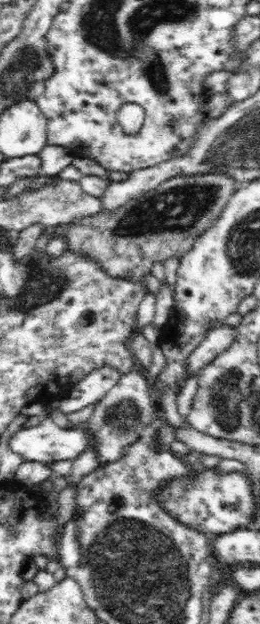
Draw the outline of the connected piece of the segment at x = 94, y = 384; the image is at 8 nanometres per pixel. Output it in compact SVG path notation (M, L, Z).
M103 365L95 371L91 371L81 381L61 398L59 411L63 414L75 413L99 402L111 387L113 387L122 376L120 371Z

